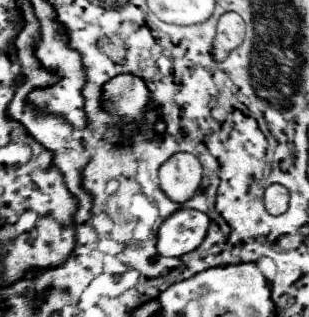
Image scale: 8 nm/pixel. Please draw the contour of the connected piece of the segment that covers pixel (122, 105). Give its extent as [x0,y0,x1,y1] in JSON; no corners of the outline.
[103,75,149,135]

